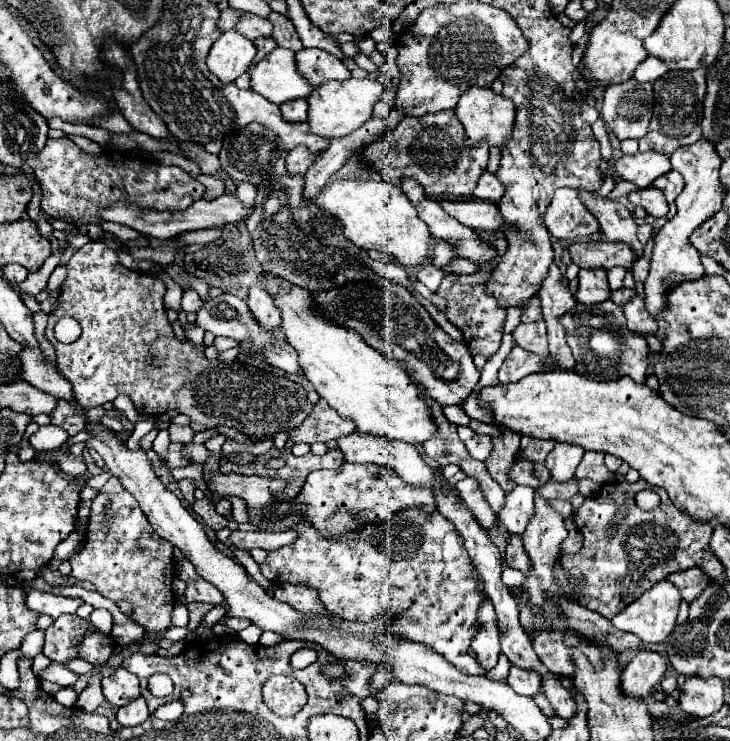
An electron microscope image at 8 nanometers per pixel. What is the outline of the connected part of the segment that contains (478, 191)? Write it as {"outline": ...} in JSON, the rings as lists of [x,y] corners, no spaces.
{"outline":[[[485,169],[481,173],[481,177],[479,177],[479,183],[477,183],[473,195],[479,197],[479,199],[495,201],[497,203],[501,199],[501,193],[505,193],[505,187],[501,187],[501,183],[499,183],[499,179],[497,179],[495,173],[491,173],[491,171]]]}

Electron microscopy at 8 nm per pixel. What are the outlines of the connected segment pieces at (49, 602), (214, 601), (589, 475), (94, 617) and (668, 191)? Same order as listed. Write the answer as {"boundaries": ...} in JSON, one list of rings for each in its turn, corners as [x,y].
{"boundaries":[[[[29,591],[27,593],[27,609],[33,609],[37,613],[43,613],[43,615],[49,615],[53,619],[57,619],[59,615],[63,613],[69,613],[69,615],[75,615],[77,607],[81,605],[83,601],[81,599],[71,599],[71,597],[63,597],[63,595],[53,595],[53,593],[45,593],[45,591]]],[[[199,579],[195,583],[187,583],[187,591],[181,597],[181,601],[185,601],[185,603],[201,601],[201,603],[211,603],[215,607],[221,605],[221,607],[229,609],[229,603],[225,603],[223,593],[217,587],[213,587],[209,581],[205,581],[205,579]]],[[[585,453],[583,461],[575,471],[577,479],[591,479],[595,483],[607,483],[613,479],[613,473],[603,463],[603,453]]],[[[94,609],[89,617],[89,621],[97,631],[100,631],[107,635],[110,634],[113,620],[110,612],[106,609]]],[[[669,171],[665,175],[661,175],[661,179],[655,179],[653,185],[657,189],[661,189],[667,197],[667,201],[675,201],[675,197],[683,191],[683,177],[677,173],[677,171]]]]}

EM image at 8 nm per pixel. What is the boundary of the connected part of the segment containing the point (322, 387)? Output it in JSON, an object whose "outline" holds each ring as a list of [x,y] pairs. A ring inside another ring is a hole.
{"outline":[[[287,281],[271,283],[267,285],[267,291],[275,297],[277,307],[281,309],[281,327],[289,345],[299,353],[299,365],[303,367],[305,377],[331,409],[355,423],[357,433],[423,445],[439,431],[421,389],[409,379],[409,375],[385,355],[365,345],[357,333],[325,321],[313,309],[311,291]]]}

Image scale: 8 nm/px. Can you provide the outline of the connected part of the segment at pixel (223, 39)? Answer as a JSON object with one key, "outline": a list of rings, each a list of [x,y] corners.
{"outline":[[[235,29],[225,31],[211,47],[207,55],[207,67],[223,81],[231,83],[241,73],[245,73],[251,67],[251,61],[255,57],[255,45],[247,37],[241,37]]]}

